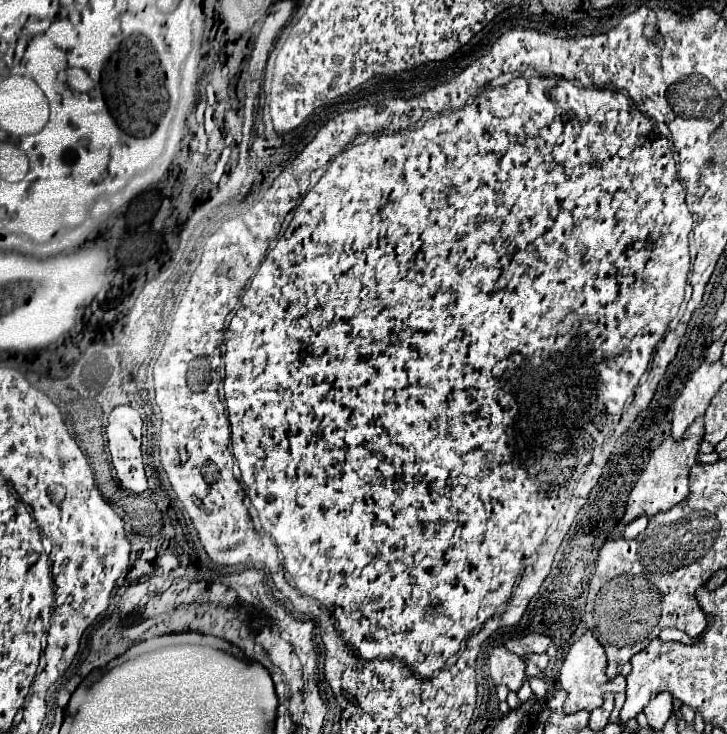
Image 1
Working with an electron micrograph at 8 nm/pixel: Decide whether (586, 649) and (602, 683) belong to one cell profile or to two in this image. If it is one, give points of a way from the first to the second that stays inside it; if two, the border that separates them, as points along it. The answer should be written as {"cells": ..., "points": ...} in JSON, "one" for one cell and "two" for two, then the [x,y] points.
{"cells":"one","points":[[597,662]]}

